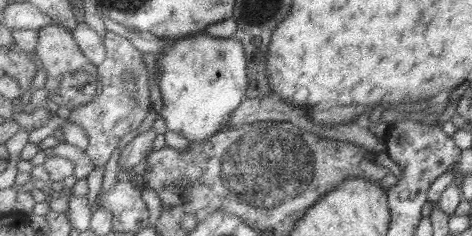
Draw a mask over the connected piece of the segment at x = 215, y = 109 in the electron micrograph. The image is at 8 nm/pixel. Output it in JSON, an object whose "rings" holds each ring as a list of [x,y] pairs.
{"rings":[[[205,32],[184,38],[164,38],[166,48],[156,54],[160,65],[161,116],[166,128],[182,134],[189,141],[208,140],[218,130],[227,128],[230,114],[237,110],[248,88],[248,60],[242,44],[232,38],[216,38]]]}

